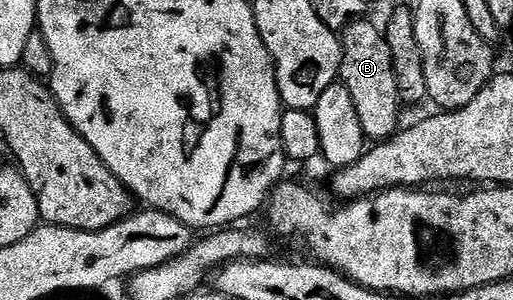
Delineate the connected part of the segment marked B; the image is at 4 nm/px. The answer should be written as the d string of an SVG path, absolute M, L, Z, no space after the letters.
M358 19L351 25L345 26L340 34L341 38L341 71L339 74L340 84L344 85L347 95L351 95L351 103L355 105L355 115L359 117L359 123L366 138L370 142L380 143L389 140L394 133L398 132L397 116L401 113L401 97L397 94L397 75L393 71L395 58L392 51L387 47L387 39L380 28L377 29L366 19Z

